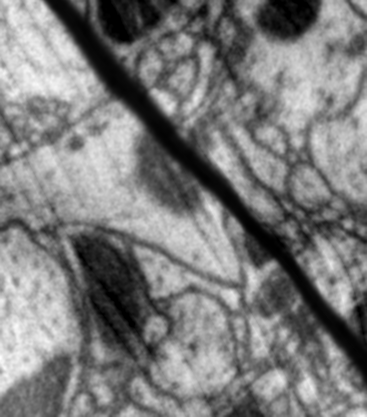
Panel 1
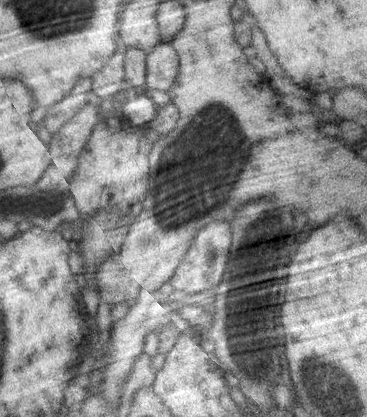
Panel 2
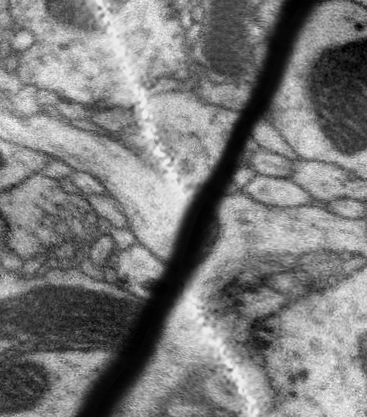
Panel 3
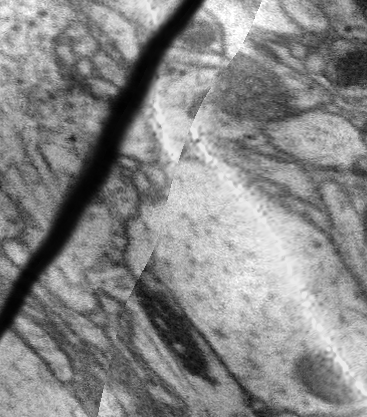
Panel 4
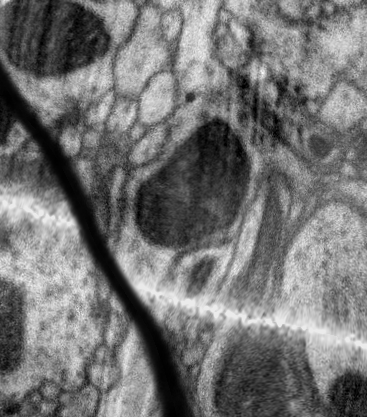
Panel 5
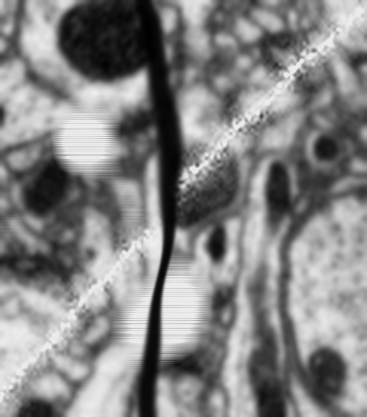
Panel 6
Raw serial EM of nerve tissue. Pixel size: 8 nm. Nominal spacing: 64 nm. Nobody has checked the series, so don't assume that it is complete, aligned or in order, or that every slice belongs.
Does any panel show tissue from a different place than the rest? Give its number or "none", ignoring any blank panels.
4

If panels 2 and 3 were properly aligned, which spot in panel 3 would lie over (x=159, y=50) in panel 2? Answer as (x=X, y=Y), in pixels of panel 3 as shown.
(x=303, y=192)

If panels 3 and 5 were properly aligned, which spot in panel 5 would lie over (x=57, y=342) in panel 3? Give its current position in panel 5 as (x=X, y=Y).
(x=291, y=376)

